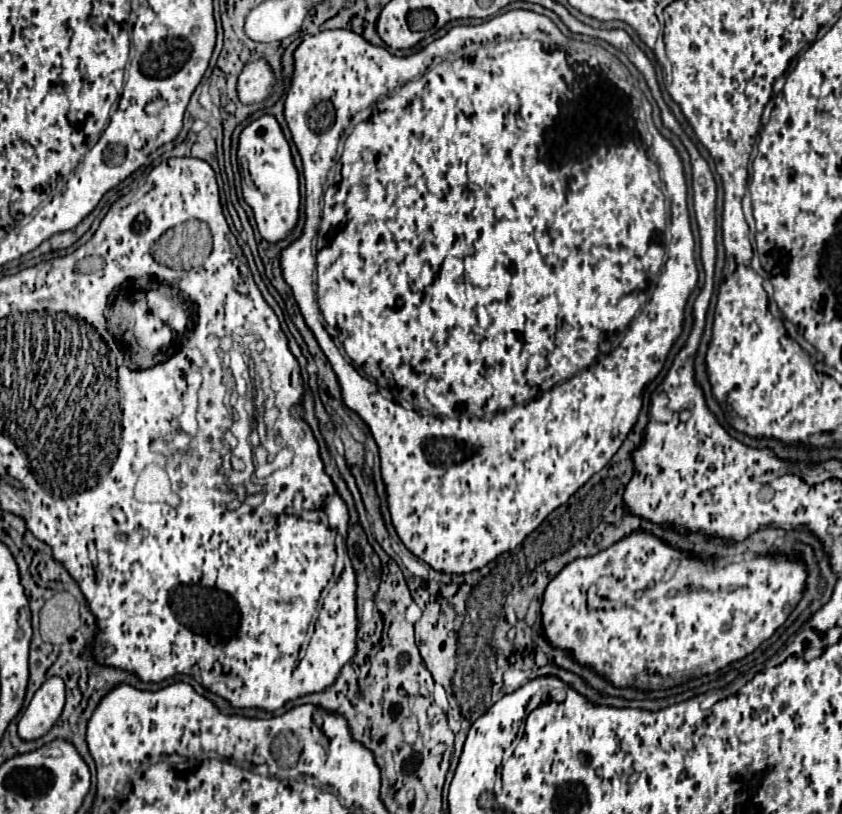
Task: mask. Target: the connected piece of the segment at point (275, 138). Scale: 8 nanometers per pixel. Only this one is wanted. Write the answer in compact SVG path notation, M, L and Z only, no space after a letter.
M262 115L242 131L238 143L238 159L248 161L248 173L252 183L244 183L242 191L246 203L254 211L254 219L262 239L266 239L268 243L284 241L298 225L300 189L298 189L298 171L292 161L290 145L274 115Z

